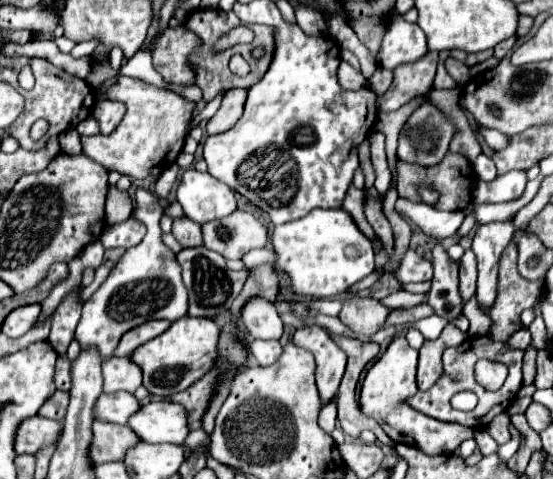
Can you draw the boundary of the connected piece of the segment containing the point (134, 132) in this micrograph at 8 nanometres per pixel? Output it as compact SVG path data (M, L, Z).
M121 78L115 88L109 88L109 94L103 98L121 100L127 106L127 112L109 136L91 136L81 138L83 154L97 160L107 170L117 170L131 178L147 178L149 174L157 178L165 168L169 168L181 154L185 136L191 130L195 116L195 102L183 100L173 90L163 90L153 84L145 84L137 78Z

